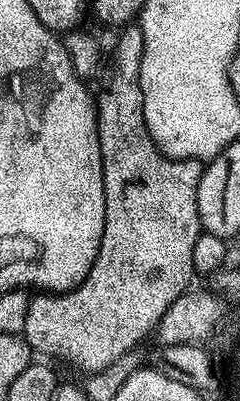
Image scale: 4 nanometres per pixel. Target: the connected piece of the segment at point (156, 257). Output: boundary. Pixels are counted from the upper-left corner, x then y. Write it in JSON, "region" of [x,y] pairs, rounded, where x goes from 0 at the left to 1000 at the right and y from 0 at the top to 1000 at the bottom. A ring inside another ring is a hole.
{"region":[[[542,57],[500,75],[488,105],[471,112],[471,155],[454,162],[454,195],[438,202],[438,214],[421,224],[400,224],[396,259],[404,267],[404,334],[413,337],[413,377],[429,397],[429,476],[438,499],[429,519],[438,524],[438,554],[429,556],[429,586],[413,606],[413,636],[346,706],[317,721],[279,721],[267,728],[171,726],[150,736],[125,738],[121,763],[113,766],[113,805],[104,808],[100,843],[121,868],[171,880],[229,880],[279,890],[329,918],[354,920],[358,933],[413,930],[421,923],[463,915],[513,885],[558,878],[571,858],[617,835],[621,828],[650,823],[667,813],[679,786],[729,746],[746,746],[792,718],[788,698],[813,691],[804,666],[804,638],[813,636],[813,596],[829,596],[838,584],[838,549],[829,546],[829,516],[821,514],[821,469],[838,454],[846,411],[817,392],[779,392],[742,399],[675,382],[646,357],[646,347],[621,332],[621,319],[596,287],[596,227],[588,224],[588,160],[596,157],[596,77],[583,60]]]}

